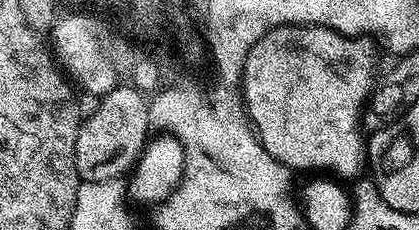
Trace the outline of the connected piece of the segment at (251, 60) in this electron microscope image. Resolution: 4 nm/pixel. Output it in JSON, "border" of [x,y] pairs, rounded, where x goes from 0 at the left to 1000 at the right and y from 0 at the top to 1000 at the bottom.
{"border":[[[678,109],[654,117],[604,196],[580,274],[580,430],[589,443],[597,530],[618,617],[663,709],[692,726],[704,752],[788,752],[811,761],[800,765],[811,783],[845,783],[859,757],[854,743],[866,709],[871,726],[878,704],[881,639],[871,587],[866,604],[866,552],[857,530],[866,500],[871,517],[871,470],[900,374],[895,287],[905,274],[905,239],[885,187],[893,183],[883,165],[816,152],[783,117]]]}

